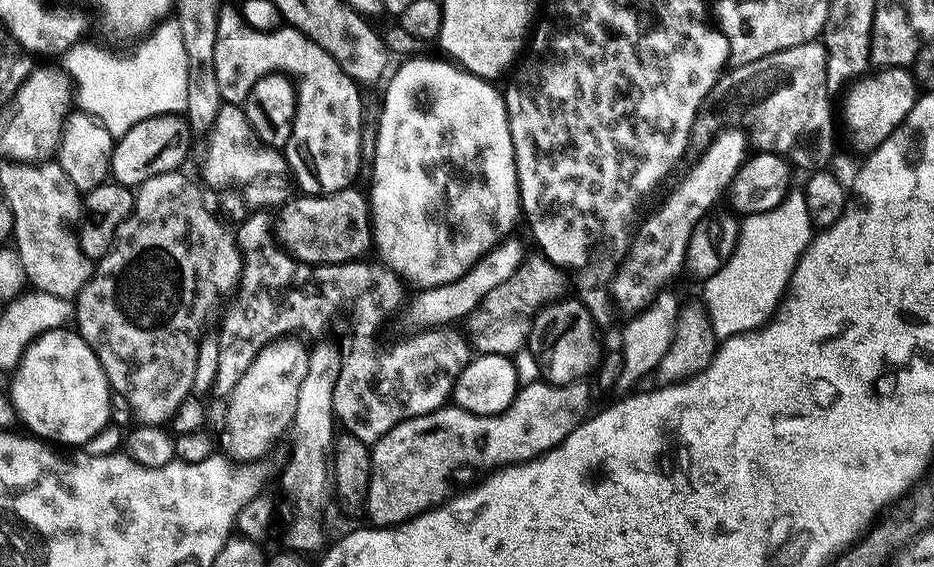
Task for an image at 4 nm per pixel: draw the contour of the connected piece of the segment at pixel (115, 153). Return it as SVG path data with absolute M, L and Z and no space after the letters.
M169 114L166 116L155 116L146 118L146 122L138 122L125 136L115 141L112 150L111 179L116 182L152 182L157 178L164 178L167 172L172 172L188 156L188 147L192 144L192 132L188 129L185 117L180 114Z

